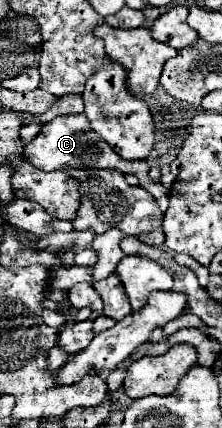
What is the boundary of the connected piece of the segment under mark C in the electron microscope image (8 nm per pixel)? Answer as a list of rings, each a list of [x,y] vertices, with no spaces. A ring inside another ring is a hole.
[[[62,115],[46,123],[42,131],[36,135],[36,139],[24,145],[24,157],[26,161],[30,161],[34,167],[42,171],[54,171],[54,169],[60,169],[62,165],[70,165],[70,167],[102,167],[102,169],[118,169],[120,173],[134,173],[140,179],[142,187],[154,195],[160,211],[164,213],[168,209],[168,189],[162,183],[154,183],[148,177],[148,171],[150,171],[148,161],[122,159],[92,129],[88,129],[86,115]]]

